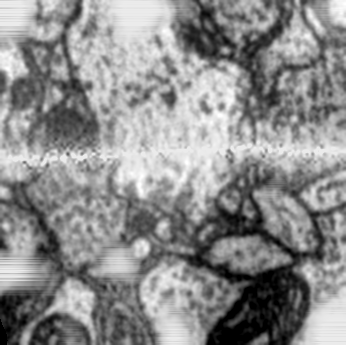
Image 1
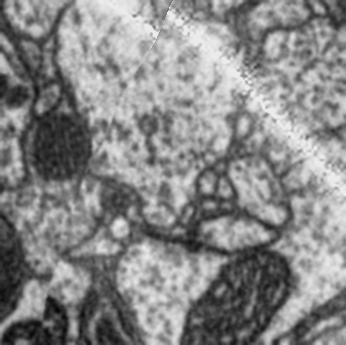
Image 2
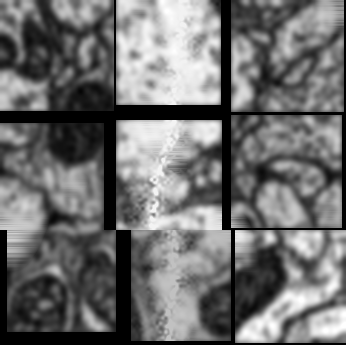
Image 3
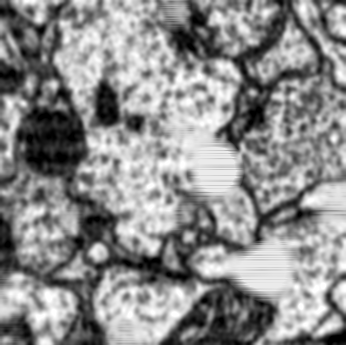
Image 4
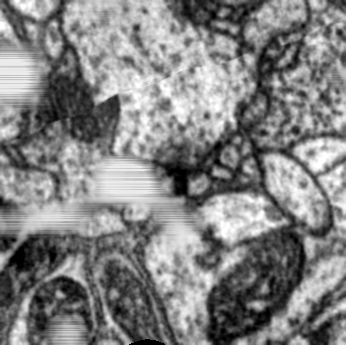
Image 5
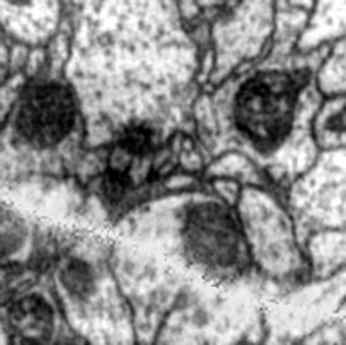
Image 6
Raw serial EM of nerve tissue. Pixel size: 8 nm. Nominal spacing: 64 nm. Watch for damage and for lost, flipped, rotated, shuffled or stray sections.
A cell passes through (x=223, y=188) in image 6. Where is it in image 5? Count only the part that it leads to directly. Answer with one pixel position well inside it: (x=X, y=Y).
(x=251, y=167)

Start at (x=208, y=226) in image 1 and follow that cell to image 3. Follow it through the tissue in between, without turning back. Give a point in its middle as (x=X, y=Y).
(x=177, y=186)

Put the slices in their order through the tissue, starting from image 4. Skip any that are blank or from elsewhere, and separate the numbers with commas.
4, 2, 1, 5, 3, 6

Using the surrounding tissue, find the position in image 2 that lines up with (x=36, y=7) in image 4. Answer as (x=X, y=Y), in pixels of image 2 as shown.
(x=33, y=13)

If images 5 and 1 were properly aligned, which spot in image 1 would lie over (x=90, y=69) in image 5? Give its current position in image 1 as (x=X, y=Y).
(x=98, y=101)

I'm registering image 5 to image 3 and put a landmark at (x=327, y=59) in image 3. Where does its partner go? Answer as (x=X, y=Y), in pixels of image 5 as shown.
(x=319, y=38)

